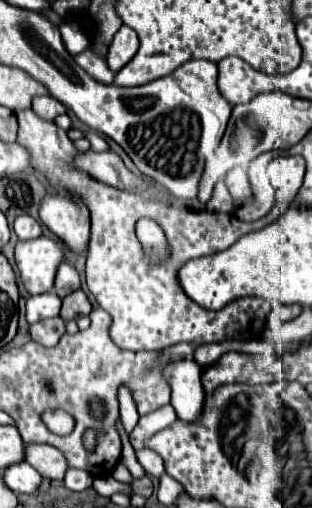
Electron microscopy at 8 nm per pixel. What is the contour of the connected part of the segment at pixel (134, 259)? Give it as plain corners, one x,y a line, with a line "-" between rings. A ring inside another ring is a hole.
32,108
20,110
16,112
20,130
18,130
18,142
30,150
32,154
32,164
36,166
38,172
42,172
52,184
60,186
62,190
70,190
74,194
78,194
86,206
90,208
90,216
92,216
92,236
90,236
90,244
88,244
88,262
86,262
86,282
90,292
94,294
94,298
98,300
100,308
104,308
110,316
112,316
112,324
110,324
110,338
116,346
126,348
126,350
164,350
168,346
174,346
178,342
196,342
196,344
206,344
206,342
224,342
224,340
256,340
260,338
262,330
264,330
264,322
266,322
266,314
270,312
270,304
264,302
262,298
244,298
238,302
230,302
228,306
224,306
218,312
210,312
200,308
196,302
192,302
178,286
178,278
176,278
176,270
192,260
192,258
200,258
200,256
208,256
208,254
216,254
220,250
230,248
238,238
242,238
244,234
256,232
260,228
266,226
264,218
256,220
256,222
242,222
238,220
233,213
216,213
208,212
208,210
184,210
178,208
174,204
166,204
162,200
156,198
144,198
142,192
124,192
112,186
106,186
98,180
92,180
86,172
74,170
72,168
72,158
78,154
78,150
74,148
72,140
68,138
68,134
64,130
60,130
60,126
56,126
52,120
44,120
40,118
-
138,218
152,218
156,220
164,232
166,232
166,240
168,240
168,256
160,262
152,262
148,258
148,254
144,252
142,244
138,242
136,234
134,234
134,226
138,222

